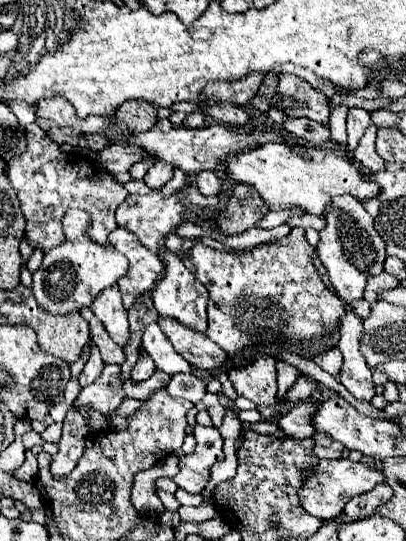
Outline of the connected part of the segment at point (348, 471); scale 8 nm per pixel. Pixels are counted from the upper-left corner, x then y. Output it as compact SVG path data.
M339 458L339 460L319 460L317 468L315 468L315 474L309 476L301 488L301 506L321 518L321 520L327 520L327 518L333 518L333 516L339 516L345 508L345 504L359 496L359 494L365 494L369 490L373 490L377 484L385 482L385 476L379 468L375 466L367 466L363 462L353 462L349 458Z

